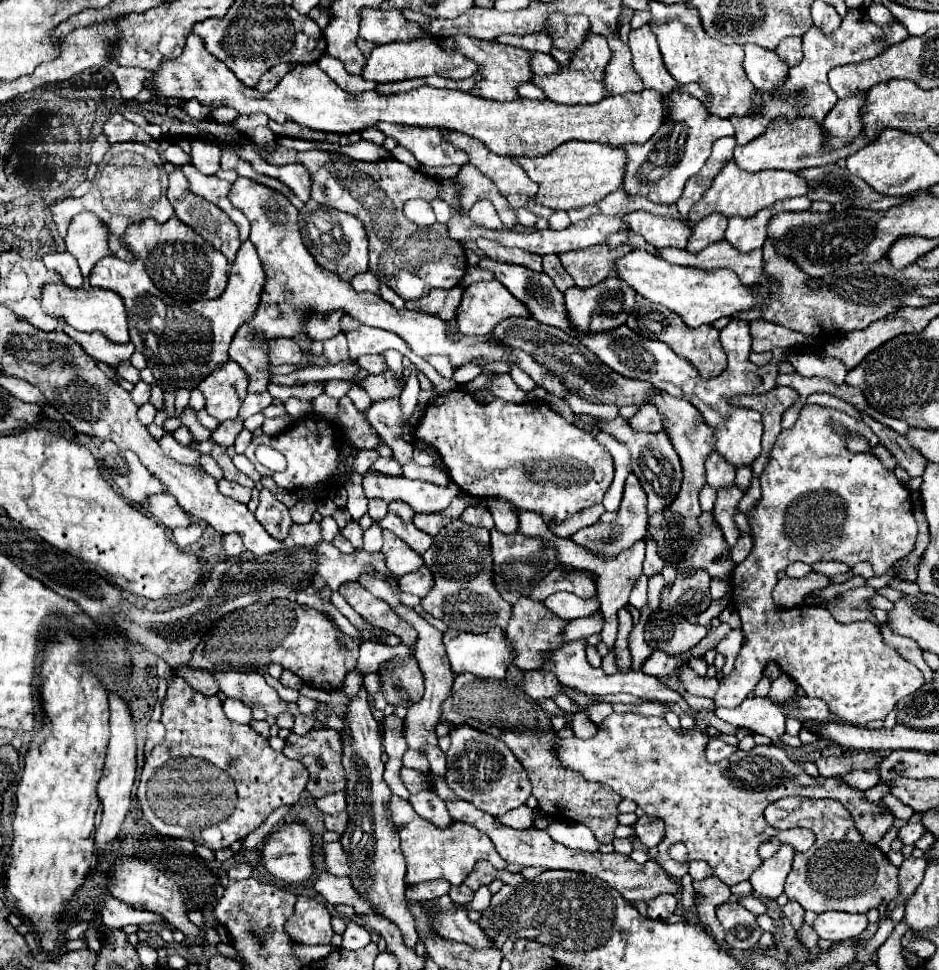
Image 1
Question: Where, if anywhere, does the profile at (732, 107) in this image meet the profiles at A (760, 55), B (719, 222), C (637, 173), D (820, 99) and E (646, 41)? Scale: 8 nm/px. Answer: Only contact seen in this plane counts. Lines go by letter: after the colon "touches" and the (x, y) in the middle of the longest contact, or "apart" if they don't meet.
A: touches (745, 72)
B: apart
C: touches (713, 114)
D: touches (751, 114)
E: touches (661, 56)

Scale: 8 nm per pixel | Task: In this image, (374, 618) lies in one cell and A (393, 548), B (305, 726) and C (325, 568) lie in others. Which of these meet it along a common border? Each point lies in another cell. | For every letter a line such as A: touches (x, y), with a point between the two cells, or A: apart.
A: apart
B: apart
C: touches (346, 581)

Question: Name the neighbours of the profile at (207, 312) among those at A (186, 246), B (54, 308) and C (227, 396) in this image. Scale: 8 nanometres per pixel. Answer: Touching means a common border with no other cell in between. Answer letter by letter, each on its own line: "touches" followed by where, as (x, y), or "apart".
A: touches (180, 298)
B: touches (122, 300)
C: touches (211, 372)

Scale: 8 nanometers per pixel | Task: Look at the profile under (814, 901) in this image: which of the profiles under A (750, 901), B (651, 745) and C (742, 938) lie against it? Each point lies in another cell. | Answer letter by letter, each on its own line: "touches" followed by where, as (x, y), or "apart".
A: apart
B: touches (810, 829)
C: apart

